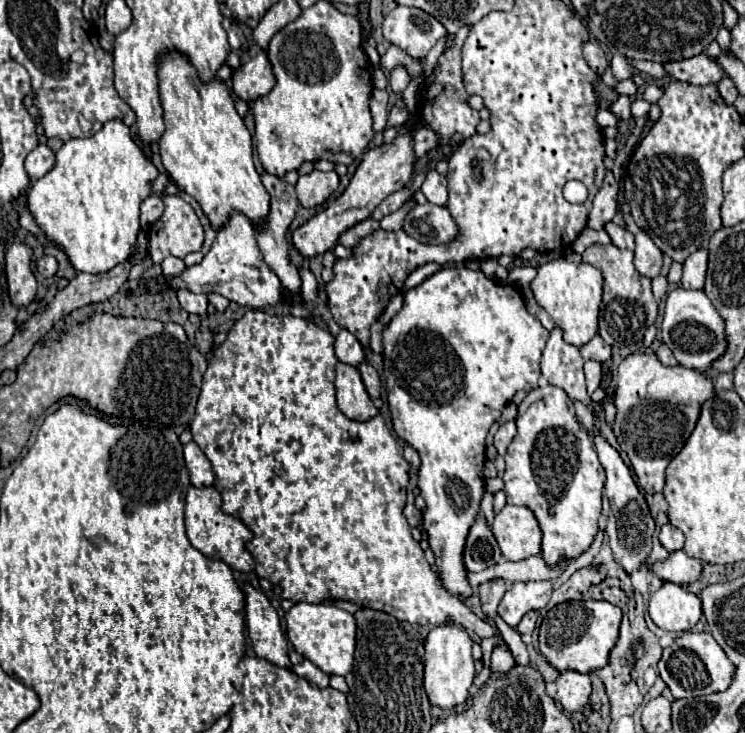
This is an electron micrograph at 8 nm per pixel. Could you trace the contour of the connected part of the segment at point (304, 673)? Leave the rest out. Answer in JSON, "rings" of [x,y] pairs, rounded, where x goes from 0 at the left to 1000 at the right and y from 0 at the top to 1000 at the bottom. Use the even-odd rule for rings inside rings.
{"rings":[[[415,900],[393,909],[393,917],[396,917],[399,922],[409,925],[415,933],[420,933],[420,936],[426,936],[426,939],[439,939],[439,936],[442,936],[442,922],[439,922],[436,917],[431,917],[431,914],[428,914],[420,903],[415,903]]]}

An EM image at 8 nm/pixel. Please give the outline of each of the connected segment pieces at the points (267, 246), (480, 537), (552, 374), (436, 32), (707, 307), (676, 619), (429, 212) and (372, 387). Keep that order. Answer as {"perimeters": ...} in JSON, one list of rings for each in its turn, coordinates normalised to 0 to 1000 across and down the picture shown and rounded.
{"perimeters":[[[[353,237],[350,240],[353,246],[353,254],[358,256],[361,267],[364,267],[364,286],[361,286],[361,295],[358,295],[358,303],[356,308],[348,314],[345,319],[345,336],[353,347],[353,355],[356,360],[372,374],[372,379],[377,382],[377,390],[388,398],[401,398],[404,393],[404,382],[401,382],[401,371],[399,366],[391,360],[391,352],[388,352],[388,325],[385,325],[385,317],[388,317],[388,308],[399,292],[399,284],[401,284],[401,276],[399,276],[399,265],[396,265],[396,256],[391,251],[385,251],[383,246],[366,240],[366,237]]],[[[640,704],[624,742],[624,775],[630,780],[648,780],[656,772],[667,769],[670,764],[672,764],[670,742],[654,712],[646,704]]],[[[745,447],[734,464],[726,486],[726,510],[737,524],[756,529],[764,543],[777,546],[785,554],[796,548],[785,532],[783,488],[772,472],[756,464],[753,447]]],[[[533,8],[514,27],[514,49],[552,79],[568,82],[600,49],[600,41],[587,25],[562,11]]],[[[909,390],[903,398],[898,398],[890,423],[887,458],[914,499],[938,508],[949,508],[954,494],[976,477],[973,442],[944,396],[919,396]]],[[[893,794],[871,819],[871,840],[887,859],[928,859],[941,843],[941,819],[911,797]]],[[[557,278],[544,295],[541,314],[568,333],[600,333],[613,322],[613,308],[597,281]]],[[[485,494],[485,497],[479,499],[479,505],[482,505],[485,516],[487,516],[487,524],[490,524],[490,529],[493,529],[493,538],[495,538],[501,546],[506,546],[506,543],[509,543],[509,535],[511,535],[511,524],[509,524],[509,510],[506,510],[506,505],[503,505],[498,497],[493,497],[493,494]]]]}

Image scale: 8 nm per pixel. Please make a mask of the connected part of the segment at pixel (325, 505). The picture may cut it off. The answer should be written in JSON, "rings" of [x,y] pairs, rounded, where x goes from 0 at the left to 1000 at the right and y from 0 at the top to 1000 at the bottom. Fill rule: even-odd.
{"rings":[[[329,426],[326,434],[321,434],[313,447],[305,456],[305,464],[289,477],[289,486],[281,491],[281,502],[272,513],[270,538],[264,546],[262,568],[256,576],[256,592],[259,600],[267,606],[267,611],[275,617],[281,630],[286,633],[289,647],[289,666],[299,677],[299,698],[321,707],[337,726],[340,734],[334,742],[329,742],[332,753],[342,764],[342,780],[350,789],[358,789],[364,797],[377,799],[377,813],[388,816],[393,821],[415,821],[428,824],[434,819],[468,819],[474,824],[482,824],[487,829],[514,832],[533,846],[544,846],[549,851],[611,851],[624,859],[638,862],[643,870],[659,870],[670,865],[667,854],[640,843],[613,813],[605,813],[589,794],[587,780],[579,778],[576,767],[568,759],[568,750],[562,739],[552,734],[552,723],[546,715],[546,707],[541,704],[541,693],[546,685],[546,658],[549,658],[549,638],[552,633],[541,625],[541,608],[538,603],[525,592],[517,573],[511,568],[498,570],[495,576],[477,576],[468,573],[450,548],[450,497],[452,486],[447,477],[447,456],[428,447],[420,439],[412,439],[407,434],[392,430],[369,430],[358,426]]]}

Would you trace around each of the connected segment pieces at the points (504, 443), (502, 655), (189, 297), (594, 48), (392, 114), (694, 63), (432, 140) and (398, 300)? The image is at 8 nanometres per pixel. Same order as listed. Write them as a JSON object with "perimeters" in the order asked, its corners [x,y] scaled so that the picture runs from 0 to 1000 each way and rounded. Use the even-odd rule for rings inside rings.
{"perimeters":[[[[681,576],[681,578],[670,581],[670,587],[667,587],[667,592],[664,592],[662,608],[667,611],[667,617],[670,617],[672,622],[678,619],[678,614],[681,614],[683,603],[689,600],[689,595],[691,595],[691,576]]],[[[670,881],[670,884],[662,887],[662,892],[659,892],[659,917],[678,920],[689,909],[691,909],[691,900],[689,900],[689,892],[683,892],[681,881]]],[[[238,396],[238,407],[243,412],[243,417],[254,426],[254,428],[264,428],[264,431],[275,431],[278,428],[278,404],[270,401],[259,401],[254,396]]],[[[788,55],[783,60],[783,79],[788,82],[788,87],[801,98],[801,101],[809,101],[809,95],[817,90],[815,82],[812,82],[812,74],[809,68],[804,65],[804,60],[799,55]]],[[[537,134],[522,153],[518,175],[536,175],[548,162],[549,151]]],[[[949,74],[930,76],[925,82],[903,82],[903,87],[890,87],[890,93],[898,106],[925,115],[938,115],[938,117],[960,115],[968,106],[973,106],[968,90]]],[[[562,175],[560,183],[557,183],[557,194],[554,194],[554,205],[557,205],[560,216],[565,216],[565,213],[570,213],[576,205],[592,199],[589,191],[592,191],[592,188],[589,188],[587,180],[581,180],[579,175]]],[[[538,401],[536,404],[530,404],[525,412],[522,412],[522,417],[517,420],[517,426],[511,428],[511,442],[514,445],[519,445],[522,442],[522,437],[536,426],[536,420],[538,420],[538,415],[541,415],[541,407],[538,407]]]]}

